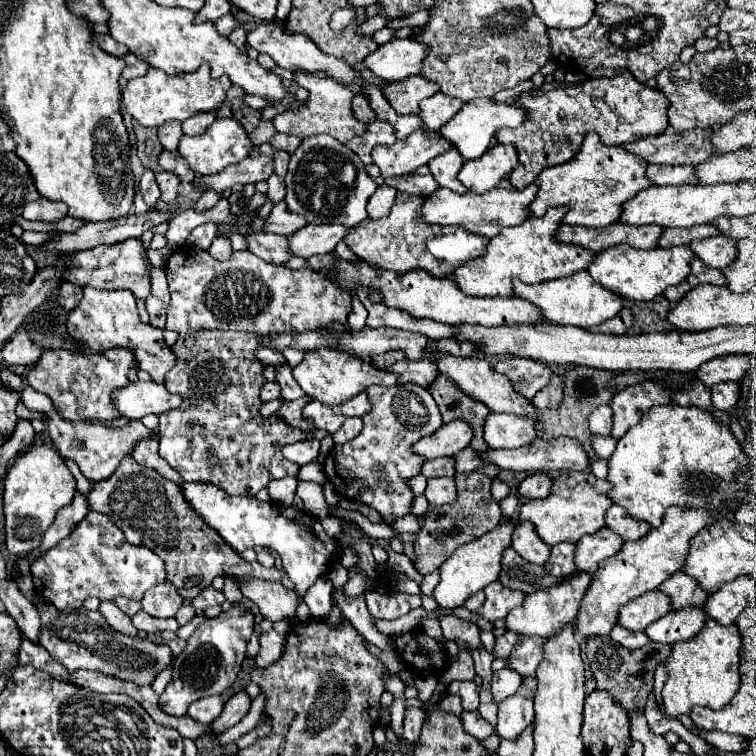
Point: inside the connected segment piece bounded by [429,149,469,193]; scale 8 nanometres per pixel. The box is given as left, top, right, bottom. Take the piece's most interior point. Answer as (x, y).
(445, 168)

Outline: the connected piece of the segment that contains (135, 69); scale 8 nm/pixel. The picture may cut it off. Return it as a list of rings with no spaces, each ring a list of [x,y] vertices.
[[[127,53],[125,57],[125,69],[123,69],[123,77],[125,79],[135,79],[135,77],[143,77],[143,75],[147,75],[147,71],[151,69],[151,65],[149,63],[143,63],[139,57],[135,57],[133,53]]]

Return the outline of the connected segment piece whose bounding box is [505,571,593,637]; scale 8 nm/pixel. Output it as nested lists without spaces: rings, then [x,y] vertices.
[[[575,573],[567,579],[563,579],[561,583],[553,585],[553,587],[547,587],[547,589],[541,589],[541,591],[535,591],[531,595],[525,597],[523,605],[521,607],[515,607],[507,617],[507,629],[519,633],[519,635],[539,635],[539,637],[553,637],[557,635],[563,627],[571,625],[575,627],[575,621],[577,621],[577,615],[579,615],[579,609],[581,609],[581,601],[589,589],[589,583],[591,583],[591,575],[589,573]]]

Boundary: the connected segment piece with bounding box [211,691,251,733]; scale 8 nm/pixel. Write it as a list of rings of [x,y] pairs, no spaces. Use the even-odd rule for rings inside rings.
[[[247,691],[235,693],[235,695],[225,703],[223,713],[211,723],[213,731],[215,731],[215,733],[221,733],[221,731],[233,727],[235,723],[239,723],[239,721],[247,715],[249,707],[251,707],[251,697],[247,695]]]

